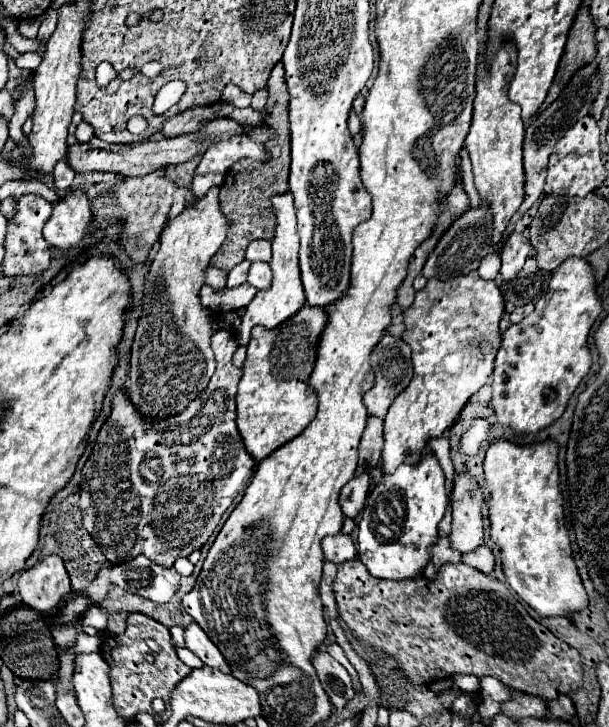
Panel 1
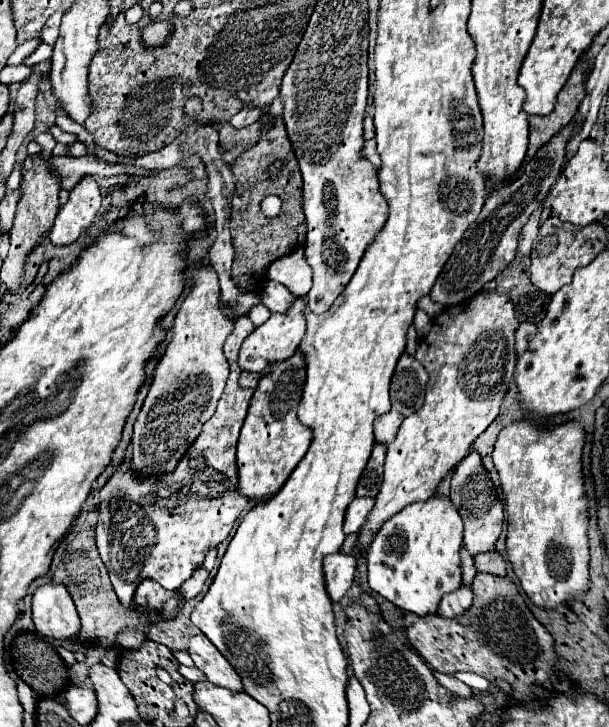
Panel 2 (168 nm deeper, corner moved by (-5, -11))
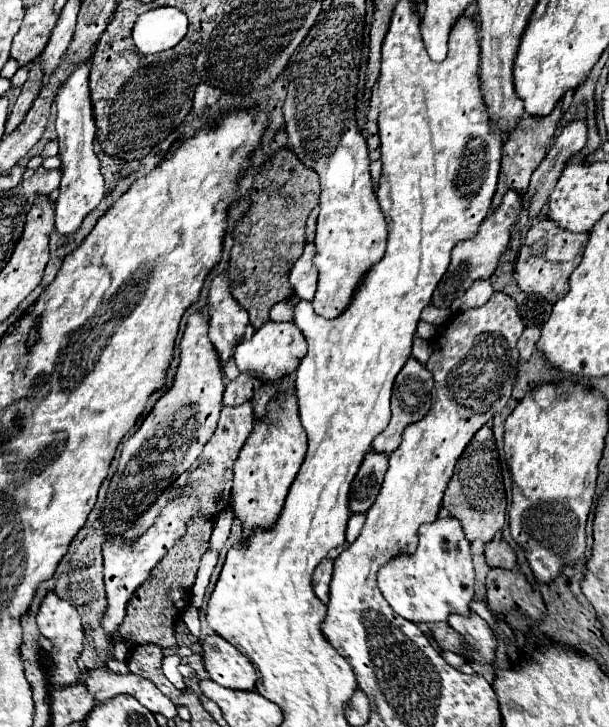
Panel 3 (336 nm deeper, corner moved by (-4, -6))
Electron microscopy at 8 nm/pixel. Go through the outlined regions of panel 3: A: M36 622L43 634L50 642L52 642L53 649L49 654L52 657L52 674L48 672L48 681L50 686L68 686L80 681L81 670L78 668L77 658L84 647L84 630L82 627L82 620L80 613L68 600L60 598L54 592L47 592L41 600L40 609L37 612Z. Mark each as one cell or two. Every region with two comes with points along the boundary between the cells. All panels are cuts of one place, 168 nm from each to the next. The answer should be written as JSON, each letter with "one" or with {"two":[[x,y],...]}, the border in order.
{"A":"one"}

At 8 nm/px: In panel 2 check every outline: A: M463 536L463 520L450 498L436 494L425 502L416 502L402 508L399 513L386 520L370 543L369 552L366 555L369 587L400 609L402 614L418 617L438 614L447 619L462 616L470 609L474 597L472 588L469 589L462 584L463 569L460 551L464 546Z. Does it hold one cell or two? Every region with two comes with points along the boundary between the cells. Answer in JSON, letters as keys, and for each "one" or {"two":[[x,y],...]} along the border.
{"A":{"two":[[462,584],[455,590],[447,592],[439,600],[438,613]]}}

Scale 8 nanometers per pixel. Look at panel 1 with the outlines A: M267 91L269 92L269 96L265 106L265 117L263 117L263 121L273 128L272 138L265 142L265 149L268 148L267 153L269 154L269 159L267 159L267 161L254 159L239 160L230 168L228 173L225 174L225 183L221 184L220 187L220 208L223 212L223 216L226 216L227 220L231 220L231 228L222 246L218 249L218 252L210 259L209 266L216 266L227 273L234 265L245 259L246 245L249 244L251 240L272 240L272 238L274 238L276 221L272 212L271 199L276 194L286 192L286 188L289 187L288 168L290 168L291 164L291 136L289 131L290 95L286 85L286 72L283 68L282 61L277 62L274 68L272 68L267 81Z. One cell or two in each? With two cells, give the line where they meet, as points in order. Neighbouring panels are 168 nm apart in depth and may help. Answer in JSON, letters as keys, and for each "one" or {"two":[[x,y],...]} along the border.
{"A":"one"}

